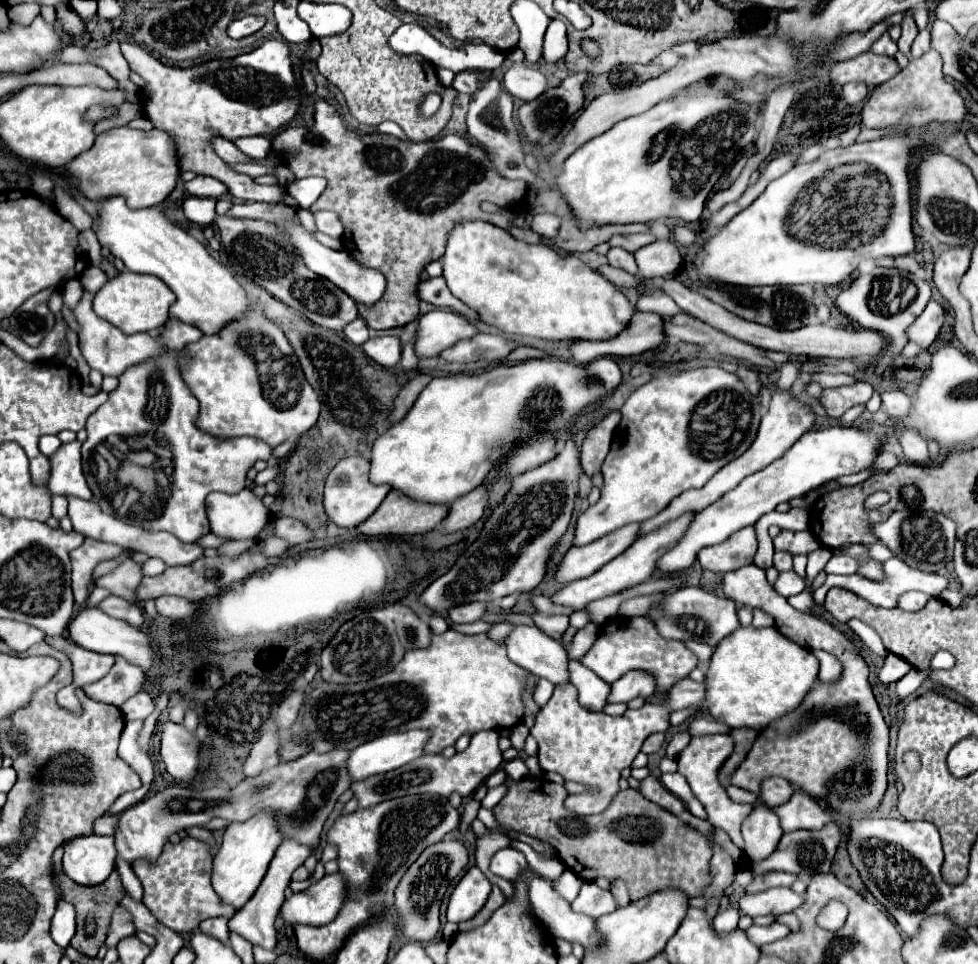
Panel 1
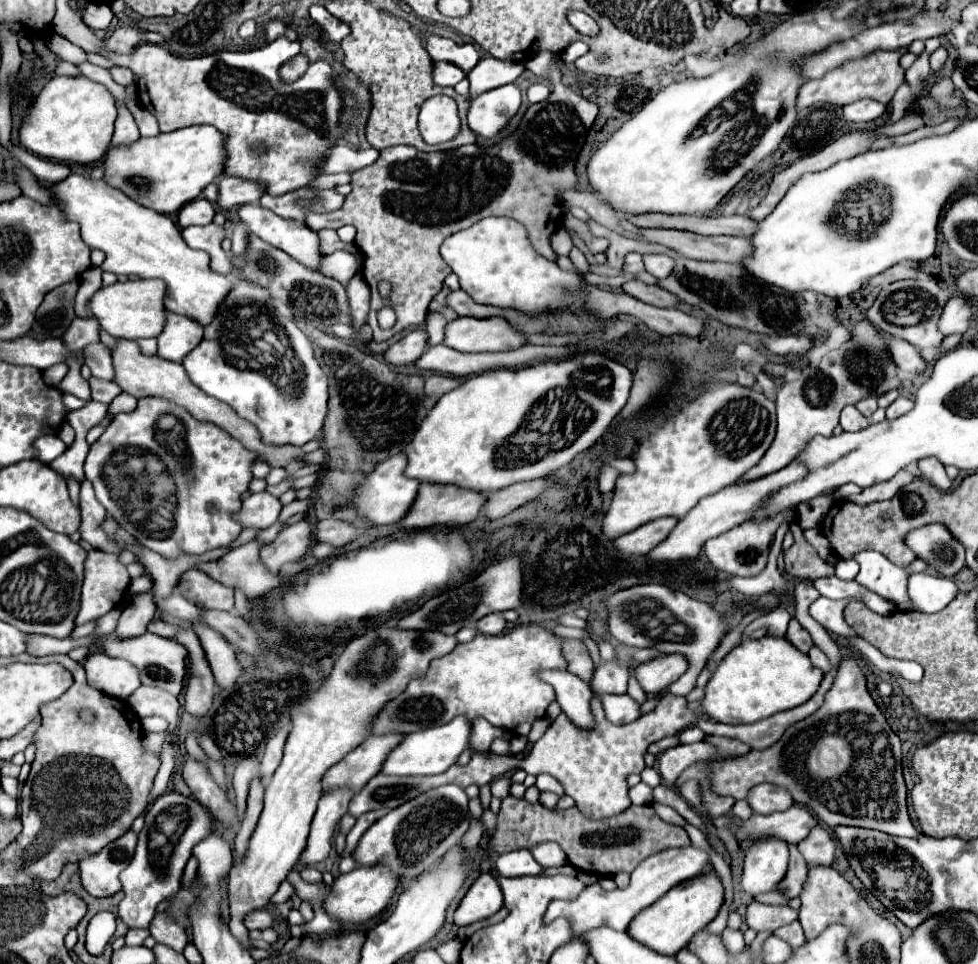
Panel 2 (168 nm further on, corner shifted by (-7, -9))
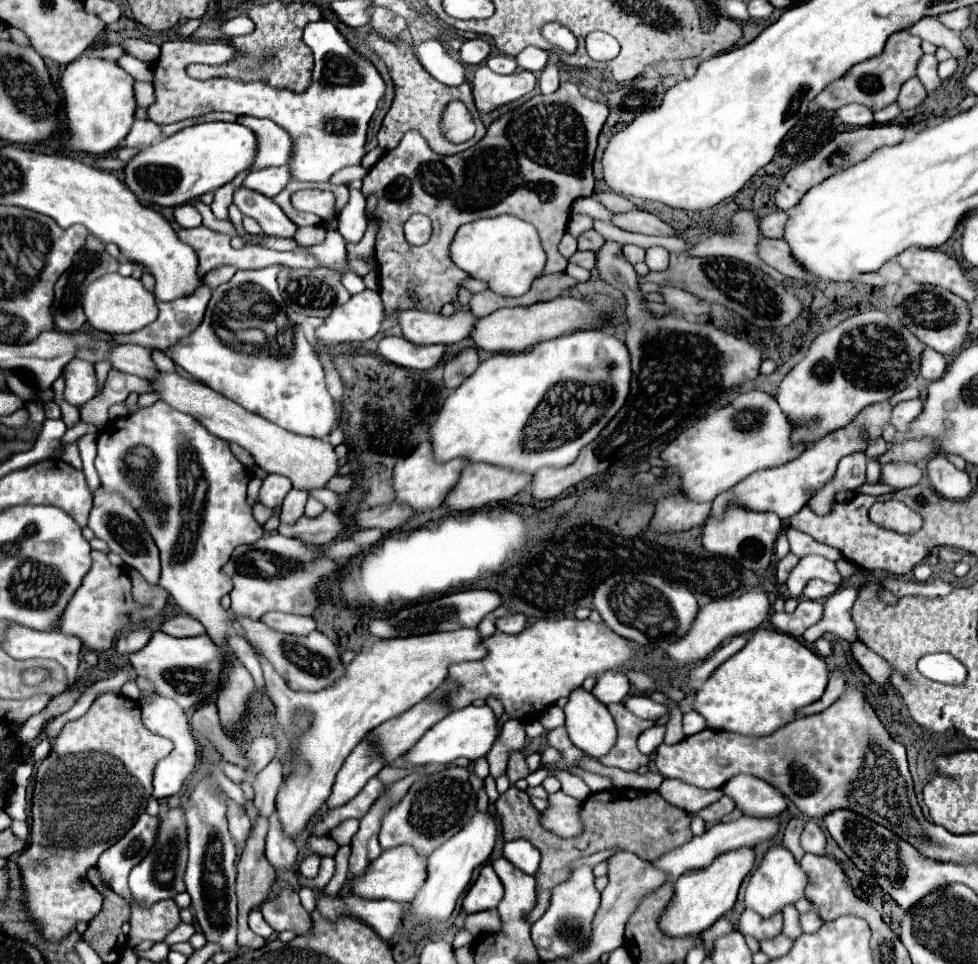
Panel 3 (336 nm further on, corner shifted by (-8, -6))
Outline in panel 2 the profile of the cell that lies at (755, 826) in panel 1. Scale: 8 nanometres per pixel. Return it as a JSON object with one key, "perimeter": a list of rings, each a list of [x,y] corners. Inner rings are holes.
{"perimeter":[[[755,839],[745,851],[743,889],[749,895],[775,891],[789,861],[789,845],[783,839]]]}

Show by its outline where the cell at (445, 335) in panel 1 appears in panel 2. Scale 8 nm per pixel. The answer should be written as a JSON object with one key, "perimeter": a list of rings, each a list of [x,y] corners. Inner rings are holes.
{"perimeter":[[[459,317],[447,323],[443,343],[463,353],[509,351],[523,345],[523,335],[513,331],[501,317]]]}

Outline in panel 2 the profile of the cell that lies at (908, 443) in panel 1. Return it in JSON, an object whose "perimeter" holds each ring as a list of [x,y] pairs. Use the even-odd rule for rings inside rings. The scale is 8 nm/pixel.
{"perimeter":[[[927,457],[927,459],[919,459],[919,469],[923,479],[927,479],[929,483],[933,483],[935,487],[939,487],[941,491],[947,491],[951,487],[951,479],[947,477],[943,465],[939,463],[939,459],[935,457]]]}

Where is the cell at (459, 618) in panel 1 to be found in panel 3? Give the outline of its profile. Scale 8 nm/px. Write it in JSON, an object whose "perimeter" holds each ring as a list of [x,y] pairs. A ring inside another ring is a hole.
{"perimeter":[[[508,614],[496,620],[496,628],[504,634],[520,634],[528,624],[528,616],[524,614]]]}

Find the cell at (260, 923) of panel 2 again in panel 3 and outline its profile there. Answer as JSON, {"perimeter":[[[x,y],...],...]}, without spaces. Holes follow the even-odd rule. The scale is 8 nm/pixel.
{"perimeter":[[[284,888],[276,898],[266,900],[262,906],[264,920],[276,930],[292,930],[298,936],[306,936],[312,932],[312,916],[300,904],[300,898],[294,890]]]}

